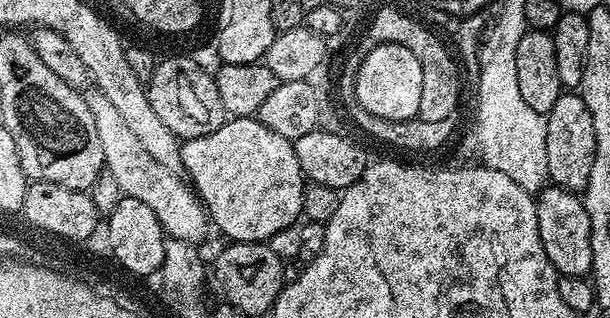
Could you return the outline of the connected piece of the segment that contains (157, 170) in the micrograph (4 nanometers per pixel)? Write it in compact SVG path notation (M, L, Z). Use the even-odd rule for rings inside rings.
M92 90L92 93L84 96L84 101L86 106L90 106L90 114L94 114L94 127L98 129L98 139L102 141L104 167L118 182L121 193L138 198L138 202L146 202L171 239L180 240L183 244L199 245L209 235L210 217L192 186L166 166L158 166L154 157L142 150L142 142L138 142L138 137L130 131L130 126L126 126L122 114L118 114L106 94Z

